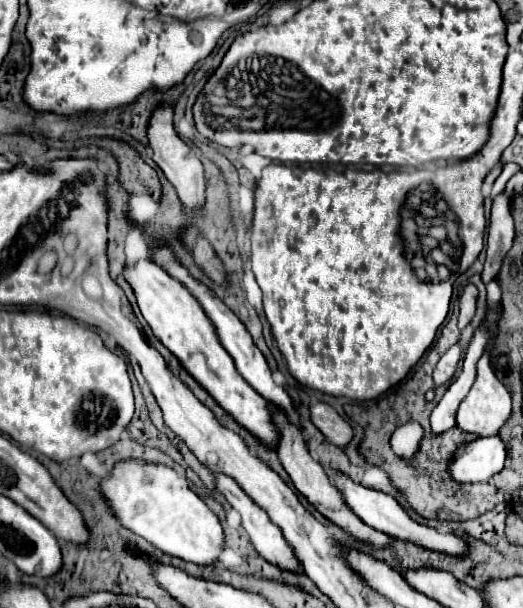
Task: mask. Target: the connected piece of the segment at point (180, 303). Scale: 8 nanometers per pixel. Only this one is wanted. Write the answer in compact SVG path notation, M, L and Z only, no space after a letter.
M138 259L134 265L124 265L122 273L132 287L140 313L152 327L154 335L180 359L182 367L218 401L220 407L224 407L242 427L252 431L260 441L274 447L278 431L272 425L266 401L260 393L246 385L246 381L242 381L234 367L234 361L220 345L212 323L208 321L206 313L192 297L192 293L150 259Z

